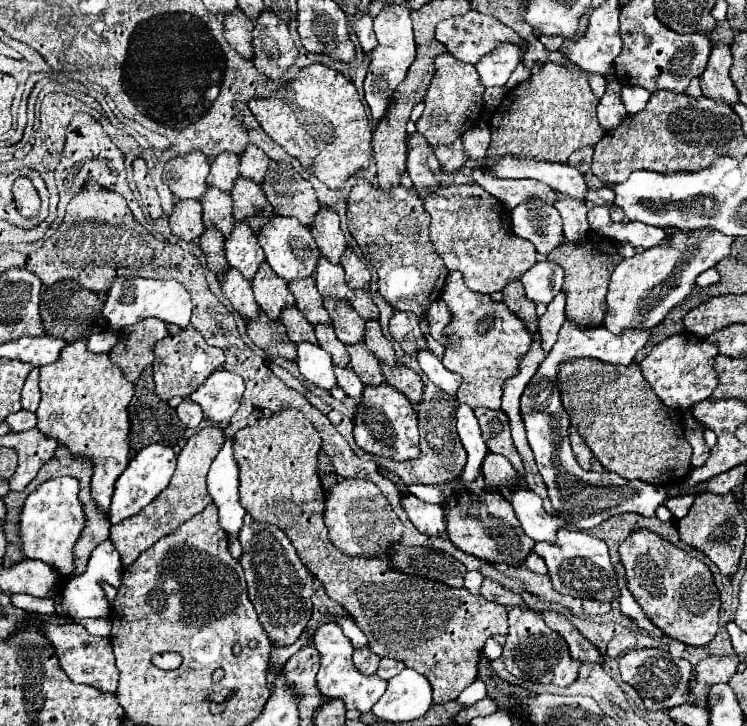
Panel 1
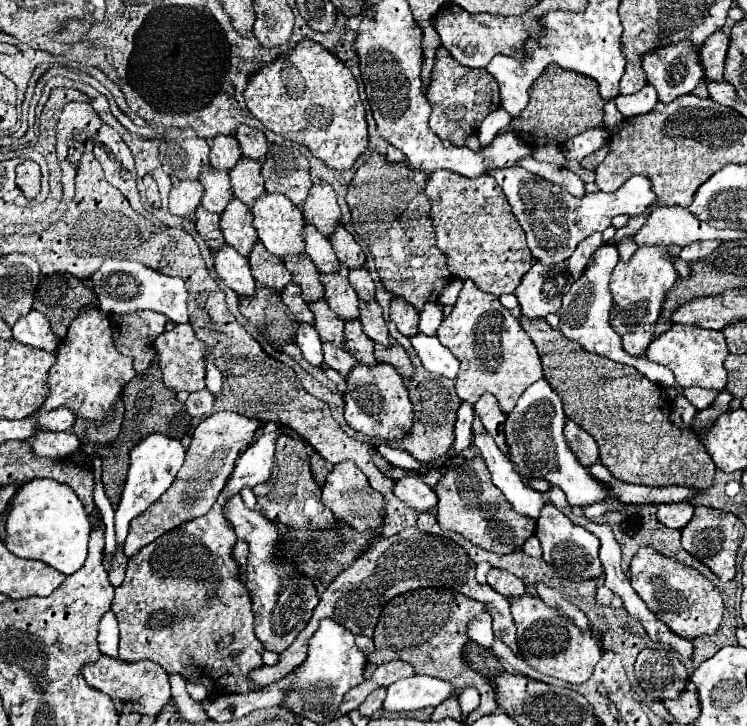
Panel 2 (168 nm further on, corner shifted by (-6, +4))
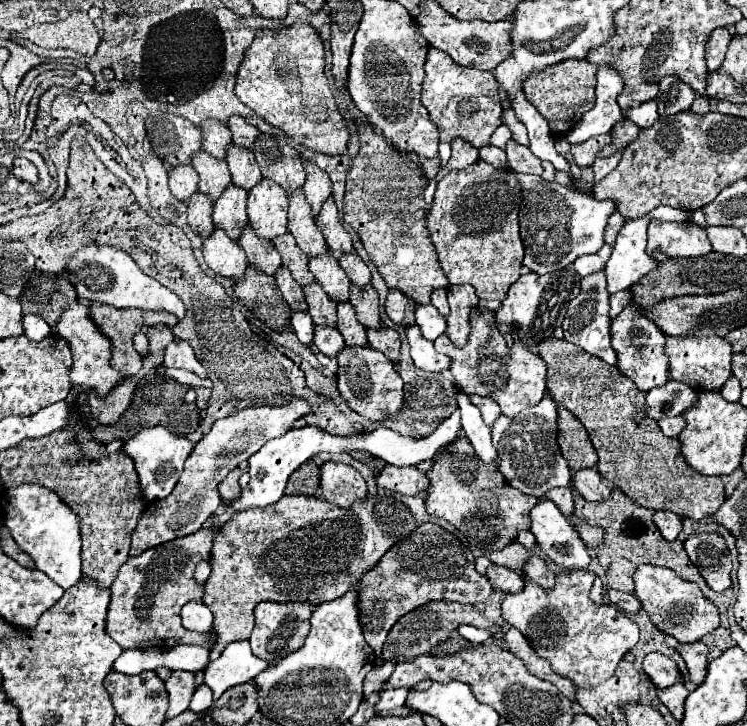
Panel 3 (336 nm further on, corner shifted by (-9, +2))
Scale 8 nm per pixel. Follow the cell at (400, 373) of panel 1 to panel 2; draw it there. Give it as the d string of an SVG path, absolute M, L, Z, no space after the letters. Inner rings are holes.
M374 343L374 355L380 363L390 363L396 373L402 377L402 379L410 379L414 369L412 369L412 363L404 351L404 347L400 343L392 343L392 345L380 345L380 343Z

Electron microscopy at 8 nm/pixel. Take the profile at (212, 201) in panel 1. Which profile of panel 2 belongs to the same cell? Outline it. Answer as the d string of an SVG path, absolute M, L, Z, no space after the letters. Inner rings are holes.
M204 165L200 171L200 183L204 185L204 197L202 197L202 207L210 213L222 213L228 199L232 197L232 187L230 187L230 177L228 171L218 171L210 165Z

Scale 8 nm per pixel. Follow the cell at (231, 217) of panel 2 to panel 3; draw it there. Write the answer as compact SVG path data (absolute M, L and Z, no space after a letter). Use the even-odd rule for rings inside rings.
M231 185L213 205L213 223L217 229L223 229L233 241L237 241L249 225L247 191Z

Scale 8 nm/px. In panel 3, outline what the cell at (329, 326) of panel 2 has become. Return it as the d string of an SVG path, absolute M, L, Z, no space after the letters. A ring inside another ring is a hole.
M319 283L303 287L305 301L309 305L309 315L313 317L315 325L329 325L337 327L337 305L327 297Z

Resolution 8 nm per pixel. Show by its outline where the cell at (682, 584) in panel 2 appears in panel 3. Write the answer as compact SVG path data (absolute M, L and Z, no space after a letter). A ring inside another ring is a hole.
M639 565L635 571L635 597L649 613L651 621L663 633L675 637L681 643L695 643L703 635L713 633L719 627L719 609L709 601L697 585L677 577L671 569L657 565Z

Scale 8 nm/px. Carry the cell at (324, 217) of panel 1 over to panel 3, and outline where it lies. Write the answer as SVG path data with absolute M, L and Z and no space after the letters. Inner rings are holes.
M307 163L305 173L307 173L307 181L303 185L303 191L305 191L305 197L311 205L311 209L313 209L313 215L317 217L317 213L321 211L321 205L325 203L325 199L331 197L331 179L315 163Z

